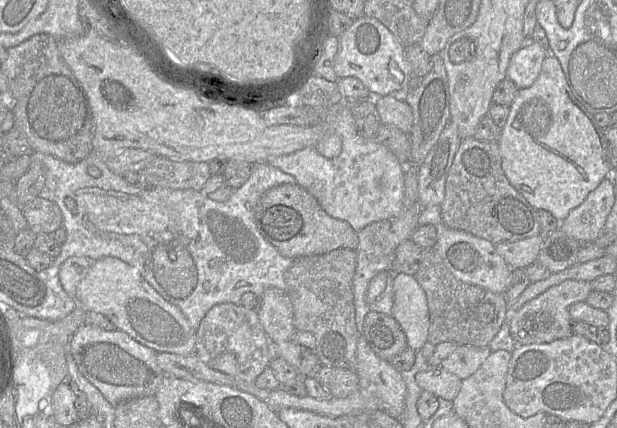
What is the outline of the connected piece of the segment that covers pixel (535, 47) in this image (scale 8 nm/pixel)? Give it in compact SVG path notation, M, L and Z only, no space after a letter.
M527 41L512 55L506 76L518 89L530 87L538 78L543 60L548 54L548 49L538 42Z

